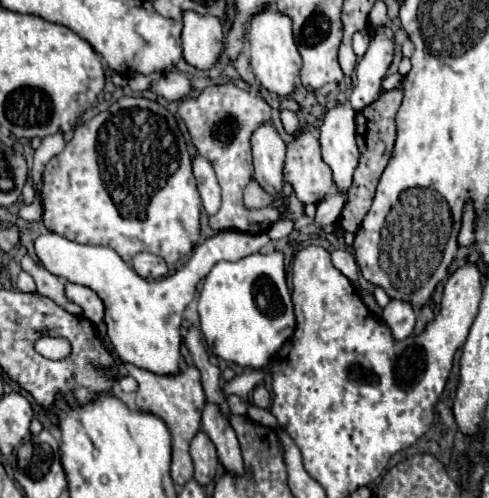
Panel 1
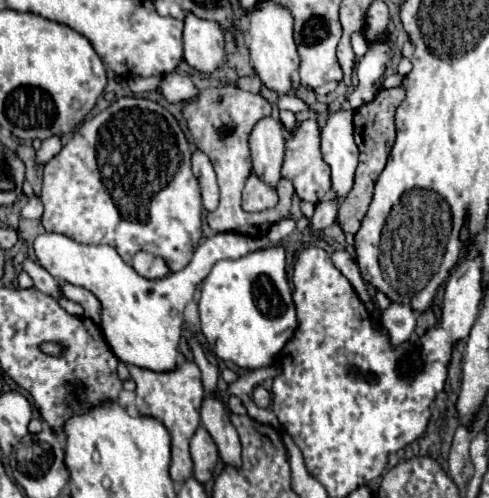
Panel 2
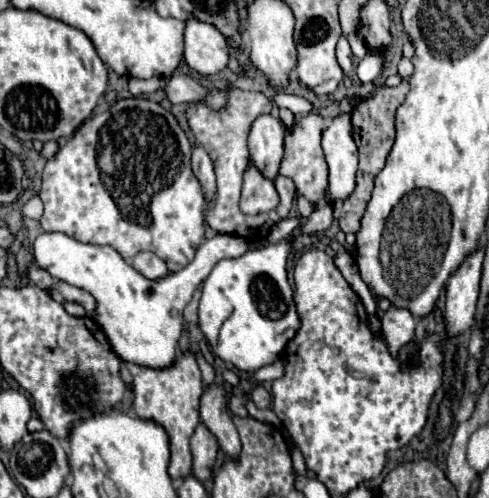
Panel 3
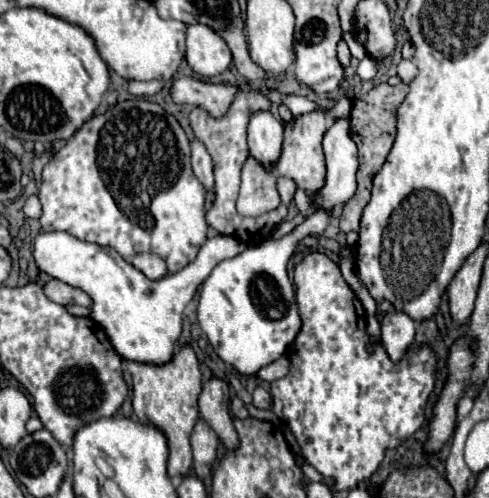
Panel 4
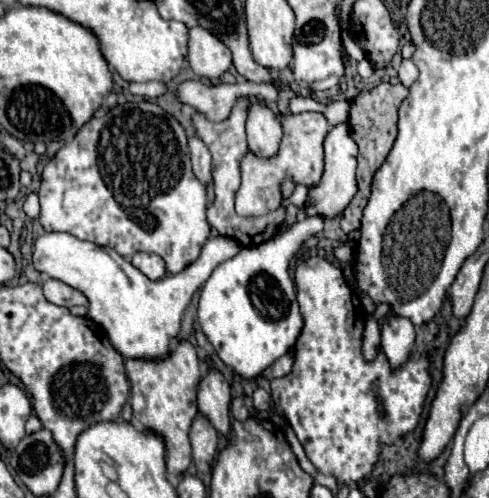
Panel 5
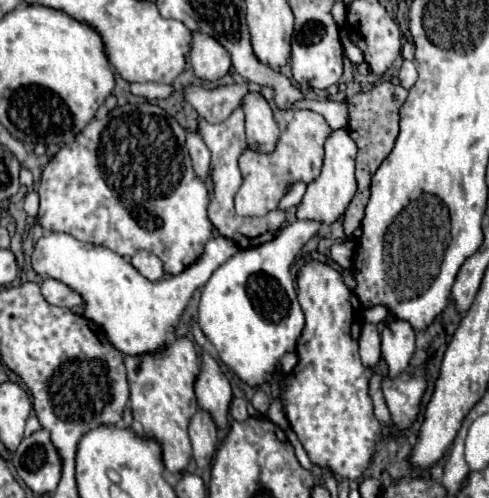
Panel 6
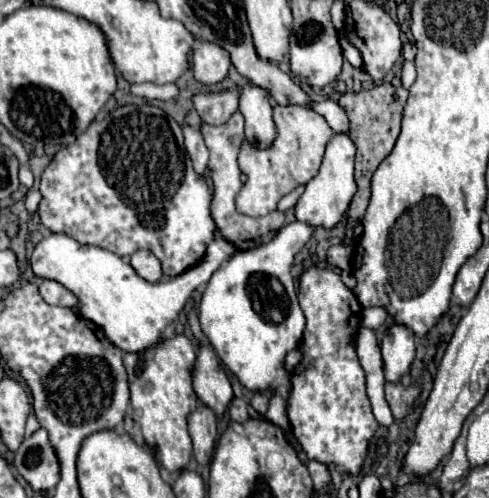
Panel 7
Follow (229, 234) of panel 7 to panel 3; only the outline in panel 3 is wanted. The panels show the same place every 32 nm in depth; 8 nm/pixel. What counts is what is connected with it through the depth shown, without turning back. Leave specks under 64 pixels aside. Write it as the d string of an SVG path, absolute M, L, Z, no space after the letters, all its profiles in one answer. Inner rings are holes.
M232 88L228 104L220 112L214 112L204 104L194 104L186 112L190 130L194 132L196 142L200 146L204 146L206 152L210 154L210 158L214 160L214 172L216 172L216 182L218 182L218 198L216 198L214 208L210 208L206 212L206 222L208 222L208 226L212 230L216 230L220 234L238 234L248 242L266 240L272 226L276 222L284 220L288 216L288 212L290 212L290 206L292 206L292 202L280 204L270 214L266 214L266 218L252 218L252 216L240 214L239 200L242 188L242 174L244 174L244 168L246 168L246 164L250 160L248 146L246 146L246 136L248 136L252 120L256 116L264 114L264 112L270 112L270 110L272 110L272 102L262 92L246 92L246 90L240 90L240 88Z

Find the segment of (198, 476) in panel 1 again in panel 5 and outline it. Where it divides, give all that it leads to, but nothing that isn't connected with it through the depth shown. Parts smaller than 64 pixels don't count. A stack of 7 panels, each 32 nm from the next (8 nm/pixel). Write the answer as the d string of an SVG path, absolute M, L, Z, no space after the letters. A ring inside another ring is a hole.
M196 414L190 426L190 442L192 442L192 458L200 472L208 472L212 468L214 456L218 452L218 432L212 422L204 414Z

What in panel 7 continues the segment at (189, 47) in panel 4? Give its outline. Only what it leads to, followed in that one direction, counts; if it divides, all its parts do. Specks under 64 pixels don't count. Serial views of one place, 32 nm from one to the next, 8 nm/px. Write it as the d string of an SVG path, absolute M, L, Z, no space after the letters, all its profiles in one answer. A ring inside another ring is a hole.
M200 42L194 48L192 70L194 70L194 78L200 84L214 86L214 84L222 82L228 76L230 66L232 66L232 62L230 62L228 52L224 52L222 48L216 48L216 44Z

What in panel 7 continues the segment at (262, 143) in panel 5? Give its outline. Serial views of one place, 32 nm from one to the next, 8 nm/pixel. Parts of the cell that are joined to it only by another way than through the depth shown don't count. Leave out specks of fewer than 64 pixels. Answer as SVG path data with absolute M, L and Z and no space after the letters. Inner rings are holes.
M246 82L240 86L238 110L246 120L246 138L252 144L270 144L276 136L276 126L272 124L272 102L264 88Z

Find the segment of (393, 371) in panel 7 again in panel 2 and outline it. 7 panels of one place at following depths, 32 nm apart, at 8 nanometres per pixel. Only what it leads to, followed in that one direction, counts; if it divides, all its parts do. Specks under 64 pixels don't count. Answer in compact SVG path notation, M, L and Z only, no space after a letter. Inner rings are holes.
M390 304L382 312L382 328L388 332L392 348L410 340L410 336L414 332L414 326L416 326L416 314L408 306Z

